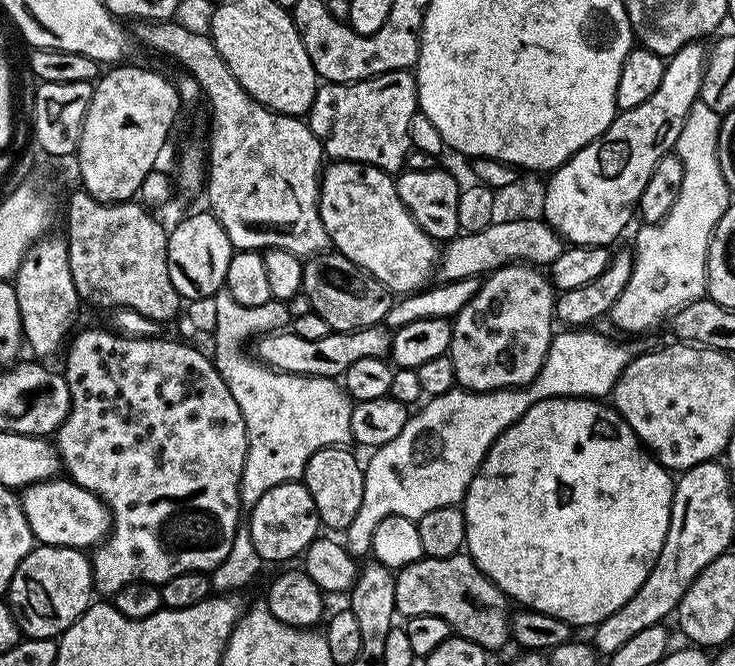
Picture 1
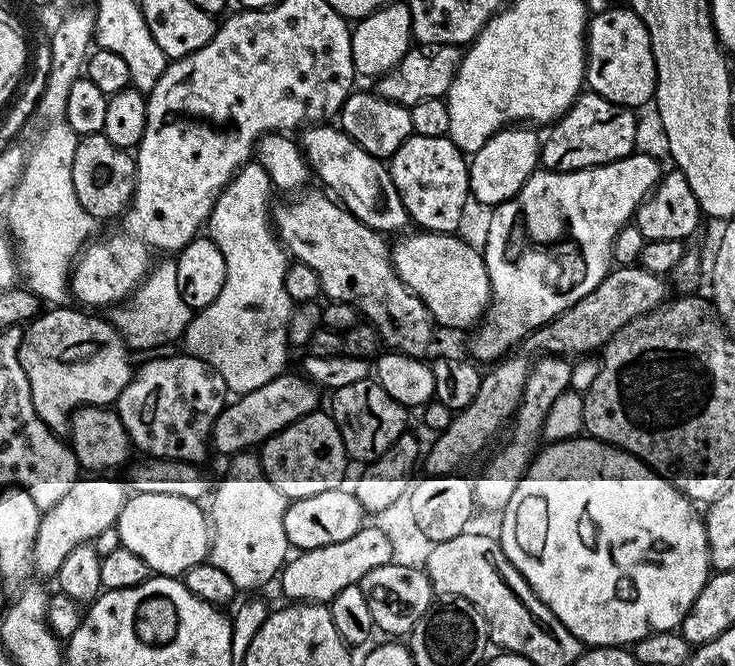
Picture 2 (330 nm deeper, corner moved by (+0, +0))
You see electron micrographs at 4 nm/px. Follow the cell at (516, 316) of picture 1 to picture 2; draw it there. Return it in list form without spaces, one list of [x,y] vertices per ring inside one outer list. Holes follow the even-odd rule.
[[[641,150],[631,156],[623,156],[609,164],[583,168],[573,172],[549,172],[537,170],[518,190],[518,194],[505,204],[491,209],[488,233],[482,243],[484,265],[490,278],[492,298],[488,311],[475,329],[476,341],[472,348],[475,359],[483,362],[503,360],[512,348],[528,339],[543,324],[549,324],[561,316],[570,306],[577,304],[602,278],[606,278],[613,267],[612,247],[618,230],[622,230],[635,217],[641,200],[655,188],[662,175],[662,167],[652,156]]]

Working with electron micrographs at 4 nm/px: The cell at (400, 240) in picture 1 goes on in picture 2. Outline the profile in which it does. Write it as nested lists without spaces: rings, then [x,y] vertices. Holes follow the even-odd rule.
[[[412,231],[401,235],[397,239],[401,240],[397,244],[393,243],[390,248],[392,265],[398,278],[402,278],[405,286],[418,298],[422,298],[441,329],[471,329],[479,325],[492,298],[490,278],[481,249],[471,248],[466,241],[459,240],[456,234]]]

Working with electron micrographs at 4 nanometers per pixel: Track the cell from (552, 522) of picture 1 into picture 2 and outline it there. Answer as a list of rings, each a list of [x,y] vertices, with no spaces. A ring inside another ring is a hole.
[[[577,438],[574,440],[561,440],[547,445],[549,448],[537,451],[533,461],[528,466],[528,471],[514,486],[514,494],[510,494],[510,502],[506,502],[500,520],[498,539],[506,558],[526,578],[526,582],[534,590],[534,594],[556,615],[558,622],[579,638],[581,645],[610,646],[619,644],[631,646],[637,640],[646,638],[655,632],[671,632],[679,629],[681,622],[686,618],[690,606],[698,598],[704,583],[710,575],[710,545],[706,538],[704,517],[698,511],[697,505],[688,497],[683,496],[669,480],[652,471],[629,452],[613,448],[611,444],[601,444],[599,440],[591,438]]]

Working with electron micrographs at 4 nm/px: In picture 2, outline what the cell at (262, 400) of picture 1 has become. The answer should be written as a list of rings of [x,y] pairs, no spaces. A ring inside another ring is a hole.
[[[242,451],[230,462],[224,481],[211,493],[212,505],[206,508],[210,521],[207,563],[218,566],[238,590],[260,588],[271,580],[273,583],[289,559],[284,515],[290,501],[264,475],[259,455]]]

